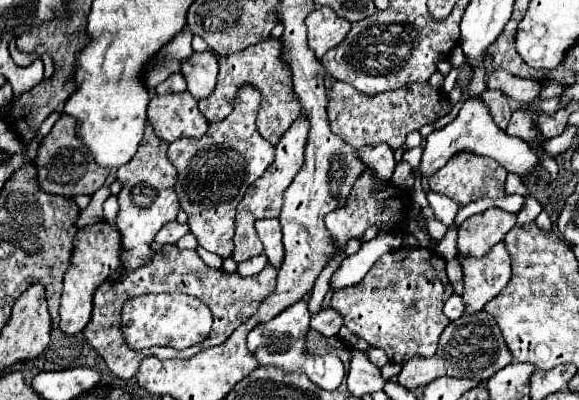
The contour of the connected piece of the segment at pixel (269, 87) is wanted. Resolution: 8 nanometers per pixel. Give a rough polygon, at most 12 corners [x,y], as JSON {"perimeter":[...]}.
{"perimeter":[[278,39],[218,59],[198,109],[226,119],[238,87],[262,93],[256,129],[276,145],[300,117]]}

